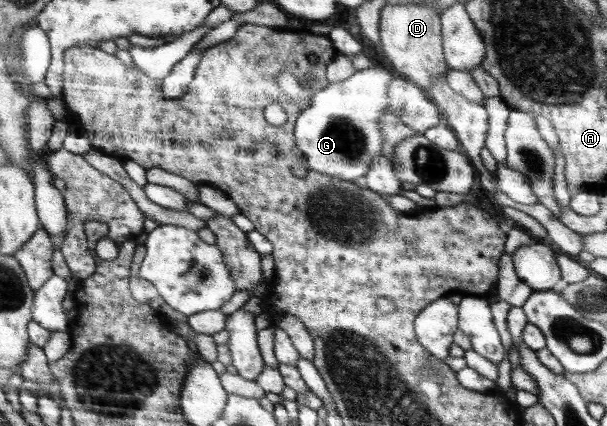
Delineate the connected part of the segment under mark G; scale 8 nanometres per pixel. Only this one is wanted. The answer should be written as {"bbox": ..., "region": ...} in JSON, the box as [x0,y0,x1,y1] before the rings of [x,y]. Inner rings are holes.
{"bbox":[295,67,395,182],"region":[[[372,67],[355,70],[347,80],[329,83],[322,91],[315,92],[310,105],[303,109],[295,125],[296,145],[304,154],[304,166],[308,170],[351,182],[360,182],[371,171],[373,159],[382,155],[383,137],[378,120],[387,112],[389,85],[393,79],[395,79],[394,76],[388,70]]]}

